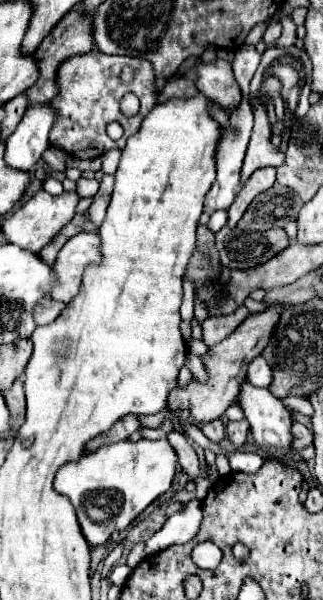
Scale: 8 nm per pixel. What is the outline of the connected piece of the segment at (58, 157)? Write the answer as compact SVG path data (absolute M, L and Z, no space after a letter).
M51 146L45 154L43 160L53 168L53 170L65 170L65 160L69 158L69 154L65 150L59 150L55 146Z

